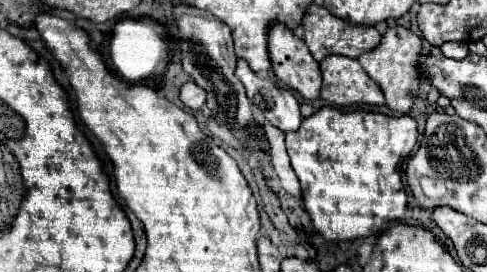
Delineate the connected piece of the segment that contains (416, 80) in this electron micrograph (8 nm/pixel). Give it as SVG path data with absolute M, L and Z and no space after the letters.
M398 24L388 26L380 46L370 52L364 52L358 58L358 62L366 70L366 74L374 82L378 82L380 90L384 92L386 106L390 110L406 114L412 108L412 98L420 86L420 64L422 64L422 40L412 30L402 28Z

